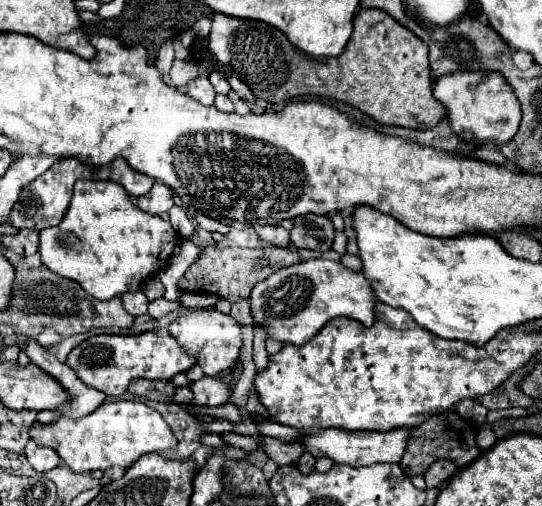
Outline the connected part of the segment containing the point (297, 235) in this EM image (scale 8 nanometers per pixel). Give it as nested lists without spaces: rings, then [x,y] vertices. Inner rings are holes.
[[[309,213],[307,217],[295,219],[295,227],[291,229],[291,245],[297,249],[317,249],[317,251],[329,251],[335,239],[335,227],[327,215],[313,215]]]

